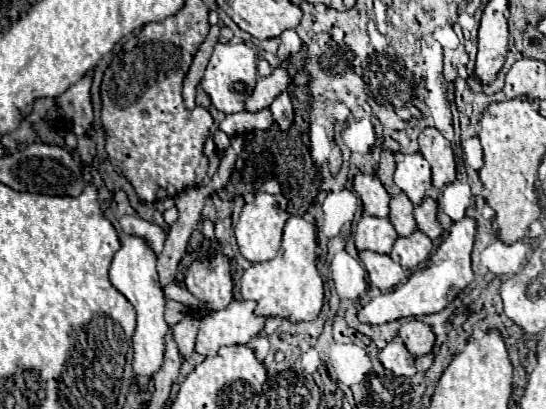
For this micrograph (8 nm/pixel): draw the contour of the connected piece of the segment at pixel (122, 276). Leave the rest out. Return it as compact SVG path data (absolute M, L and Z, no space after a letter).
M126 235L122 237L122 247L114 255L114 261L110 265L112 285L134 305L136 315L138 315L138 325L132 337L132 347L134 347L134 377L140 389L146 389L152 375L160 369L162 357L164 357L164 335L166 335L164 293L158 283L156 259L158 257L146 239L138 235Z

